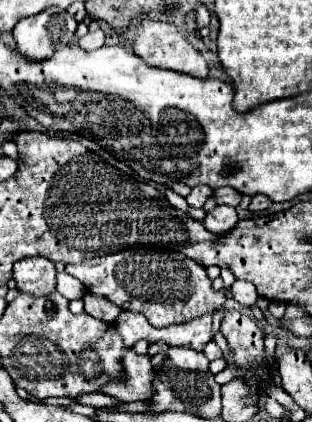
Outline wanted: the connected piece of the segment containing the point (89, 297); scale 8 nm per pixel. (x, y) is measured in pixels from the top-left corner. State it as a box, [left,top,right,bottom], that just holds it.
[83,293,121,323]

